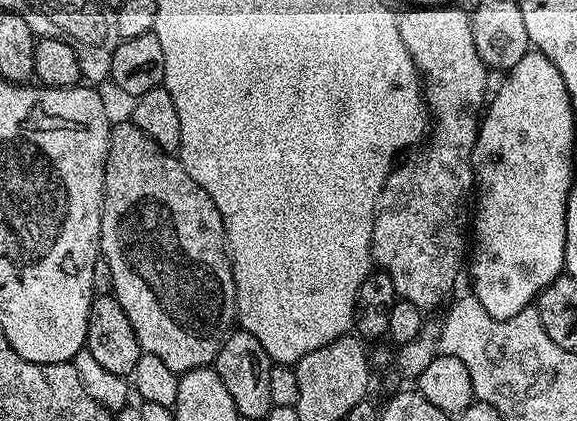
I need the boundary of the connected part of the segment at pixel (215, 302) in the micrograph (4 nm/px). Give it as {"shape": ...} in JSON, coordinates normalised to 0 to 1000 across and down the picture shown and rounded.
{"shape":[[[229,290],[198,292],[189,306],[173,606],[192,637],[194,701],[213,727],[246,836],[269,841],[308,888],[367,867],[383,810],[397,796],[411,755],[404,625],[397,618],[386,518],[373,480],[366,480],[366,461],[321,409],[312,378],[269,347]]]}

